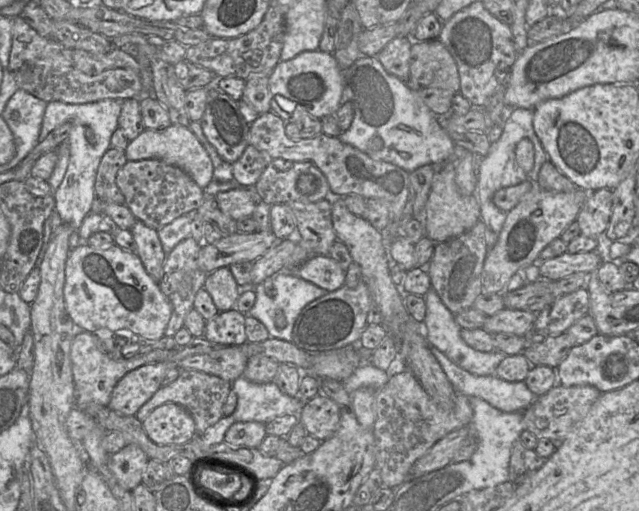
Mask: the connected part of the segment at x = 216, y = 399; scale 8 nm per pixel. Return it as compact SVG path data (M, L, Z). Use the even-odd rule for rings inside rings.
M182 370L175 381L168 385L161 386L155 394L139 408L135 416L140 421L143 421L154 408L166 402L174 402L189 411L195 422L195 434L196 436L201 436L207 428L213 426L224 416L223 406L231 387L232 382L226 381L218 376L197 370Z

